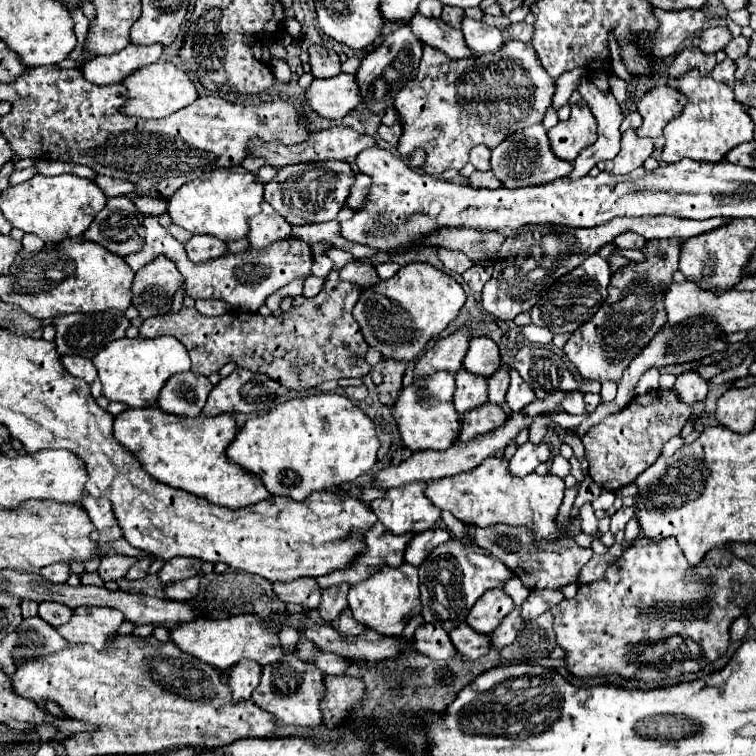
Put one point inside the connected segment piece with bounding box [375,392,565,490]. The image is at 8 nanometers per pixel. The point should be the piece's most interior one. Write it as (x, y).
(426, 465)

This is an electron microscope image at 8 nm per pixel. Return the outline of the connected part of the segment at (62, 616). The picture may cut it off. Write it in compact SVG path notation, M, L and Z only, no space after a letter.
M45 600L45 602L39 602L39 616L51 624L53 628L61 626L63 622L67 622L71 618L73 610L65 604L59 604L59 602L51 602L51 600Z

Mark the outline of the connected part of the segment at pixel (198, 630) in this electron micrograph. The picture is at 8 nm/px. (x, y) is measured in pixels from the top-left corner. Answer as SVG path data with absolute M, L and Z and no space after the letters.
M239 614L223 620L199 618L193 622L177 624L175 628L169 630L169 636L171 642L183 648L183 652L199 658L201 662L211 664L217 670L229 670L241 658L255 660L257 664L265 666L275 660L281 660L285 654L279 644L279 628L265 628L263 624L259 624L259 620L261 620L259 616L251 616L251 614Z

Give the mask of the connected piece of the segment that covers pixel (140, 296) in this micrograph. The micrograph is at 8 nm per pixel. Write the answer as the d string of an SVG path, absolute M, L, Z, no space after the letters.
M157 256L143 266L133 278L133 306L143 320L151 316L163 316L171 310L173 294L181 286L183 276L175 262L167 256Z

